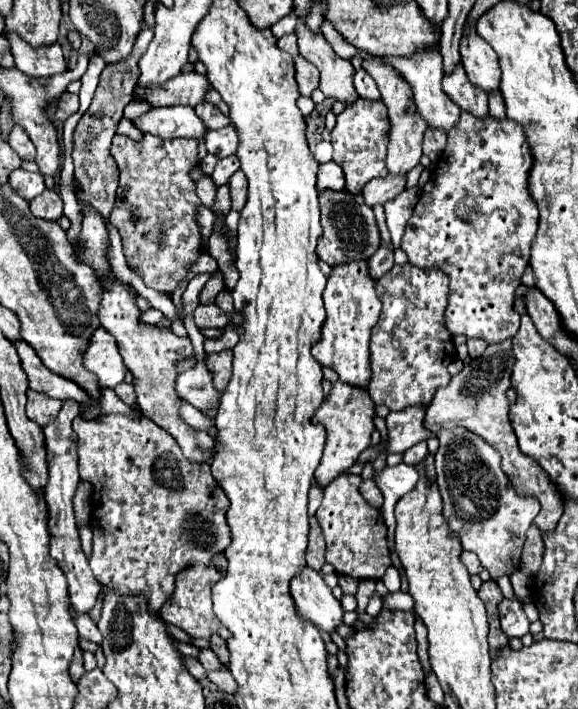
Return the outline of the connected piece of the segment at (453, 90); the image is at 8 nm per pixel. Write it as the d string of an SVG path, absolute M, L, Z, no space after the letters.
M456 64L456 68L450 74L444 74L442 88L456 102L462 110L478 114L478 118L484 118L488 114L488 94L480 88L474 88L462 70L462 64Z

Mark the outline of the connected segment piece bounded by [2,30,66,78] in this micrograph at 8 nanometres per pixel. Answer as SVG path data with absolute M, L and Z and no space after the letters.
M4 30L2 36L10 42L10 52L14 56L14 66L28 74L28 76L40 76L48 78L54 74L60 74L66 70L66 62L62 56L62 48L58 42L50 46L38 46L32 48L28 42L18 38L18 34Z

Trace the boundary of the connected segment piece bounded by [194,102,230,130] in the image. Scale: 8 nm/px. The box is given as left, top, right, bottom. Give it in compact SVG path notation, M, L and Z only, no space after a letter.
M198 104L196 108L196 114L198 114L198 118L202 118L202 122L204 122L204 126L208 128L208 130L218 130L218 128L224 128L224 126L228 126L230 124L230 118L228 116L224 116L214 104Z

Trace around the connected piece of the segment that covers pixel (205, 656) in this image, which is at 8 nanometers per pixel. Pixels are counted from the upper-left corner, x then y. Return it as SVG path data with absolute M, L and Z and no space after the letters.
M204 648L204 650L200 650L200 654L198 654L198 660L200 660L200 664L202 664L206 670L218 670L218 668L226 668L224 664L220 664L220 662L218 662L216 654L214 654L210 648Z

